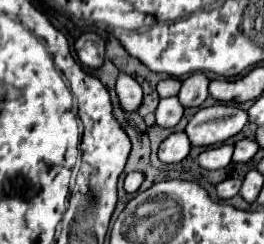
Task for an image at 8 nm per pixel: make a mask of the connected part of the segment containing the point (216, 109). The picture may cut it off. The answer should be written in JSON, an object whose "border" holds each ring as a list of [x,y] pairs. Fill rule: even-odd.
{"border":[[[216,103],[200,109],[186,125],[186,135],[194,147],[210,147],[226,143],[230,137],[240,133],[246,125],[248,115],[238,105]]]}

